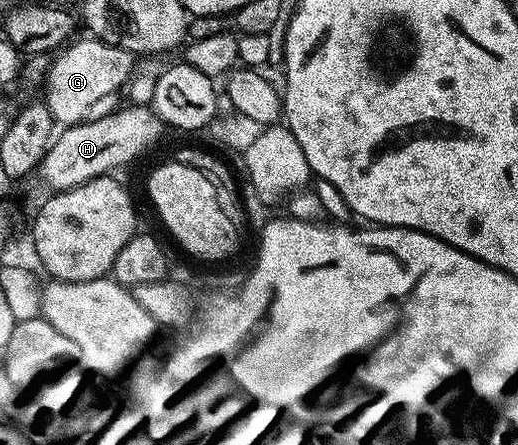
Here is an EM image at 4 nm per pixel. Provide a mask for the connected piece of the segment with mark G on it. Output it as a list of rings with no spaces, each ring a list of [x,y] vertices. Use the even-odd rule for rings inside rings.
[[[94,37],[86,38],[74,40],[54,56],[43,83],[47,108],[62,126],[86,122],[91,115],[89,109],[118,90],[120,92],[134,71],[135,57],[130,51]]]

